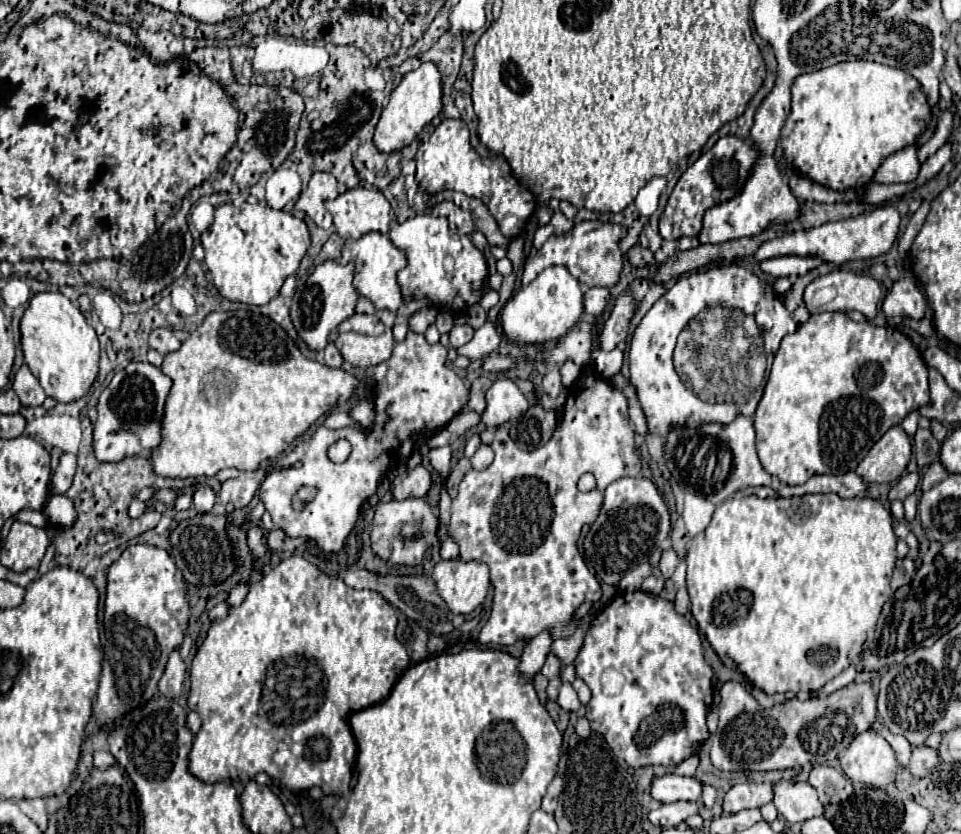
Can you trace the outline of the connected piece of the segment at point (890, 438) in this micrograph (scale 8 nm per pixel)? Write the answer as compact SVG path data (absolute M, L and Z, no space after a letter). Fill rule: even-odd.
M892 426L866 454L856 468L856 474L866 482L894 482L898 480L912 456L912 444L902 426Z

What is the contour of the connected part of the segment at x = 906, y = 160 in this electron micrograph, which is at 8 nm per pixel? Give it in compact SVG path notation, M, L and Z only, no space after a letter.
M908 146L892 156L888 156L880 168L874 174L874 180L880 184L890 182L912 182L920 170L920 164L916 160L916 146Z

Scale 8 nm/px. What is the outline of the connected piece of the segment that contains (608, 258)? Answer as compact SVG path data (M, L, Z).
M582 222L576 224L564 236L552 236L532 258L526 260L522 272L522 286L528 286L546 266L566 266L572 276L576 276L586 286L606 286L612 288L622 272L622 252L618 248L618 240L624 236L624 228L618 224L604 222Z

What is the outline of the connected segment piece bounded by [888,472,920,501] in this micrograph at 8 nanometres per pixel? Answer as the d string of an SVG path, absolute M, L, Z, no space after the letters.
M918 472L904 474L904 478L901 478L900 481L890 490L888 495L889 500L893 501L899 499L903 501L904 496L908 496L915 492L919 480L920 476Z

